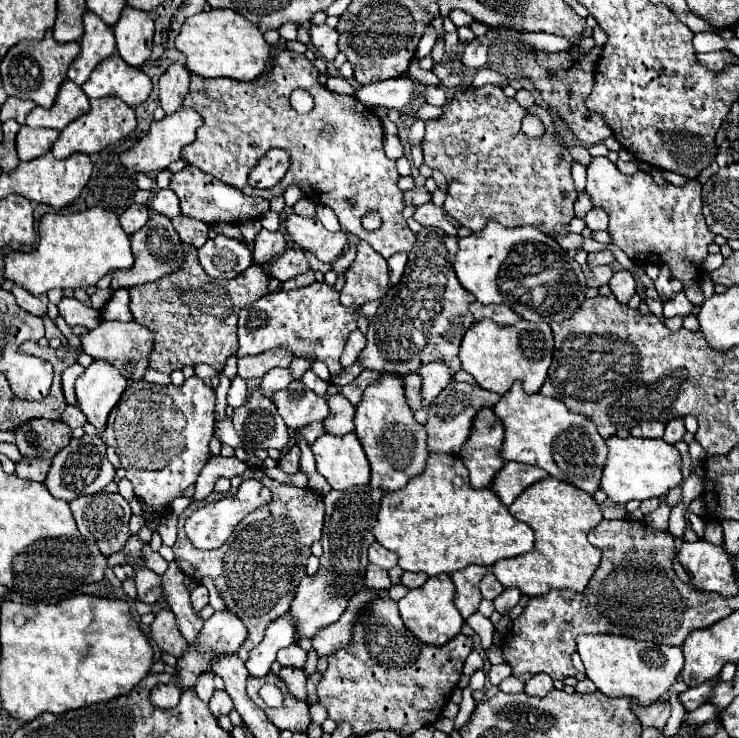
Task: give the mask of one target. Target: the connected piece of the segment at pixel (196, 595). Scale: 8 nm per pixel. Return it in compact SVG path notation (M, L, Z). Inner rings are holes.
M197 585L193 591L191 591L191 607L195 613L201 613L201 609L209 603L209 591L205 585Z

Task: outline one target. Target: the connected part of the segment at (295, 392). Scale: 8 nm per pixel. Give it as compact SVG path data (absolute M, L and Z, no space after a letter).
M293 381L287 389L277 391L271 401L277 407L277 413L283 417L285 425L293 431L313 421L327 419L325 399L315 395L301 381Z

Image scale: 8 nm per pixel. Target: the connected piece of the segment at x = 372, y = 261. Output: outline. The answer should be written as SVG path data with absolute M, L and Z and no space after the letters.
M357 243L357 257L345 273L345 287L339 293L339 301L345 307L361 307L367 301L381 299L389 289L387 261L369 245Z

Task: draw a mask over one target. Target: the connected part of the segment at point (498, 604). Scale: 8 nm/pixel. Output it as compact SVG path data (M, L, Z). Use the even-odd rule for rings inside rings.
M505 589L499 597L495 597L495 609L501 613L501 615L507 615L521 599L521 591L519 589Z

